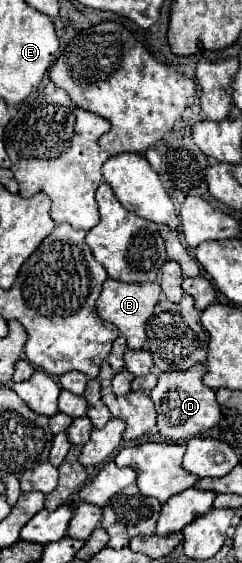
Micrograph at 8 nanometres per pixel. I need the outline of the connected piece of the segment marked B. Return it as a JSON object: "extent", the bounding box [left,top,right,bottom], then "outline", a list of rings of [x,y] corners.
{"extent":[96,279,160,349],"outline":[[[106,279],[104,289],[96,301],[96,311],[104,321],[114,323],[128,341],[128,349],[142,349],[146,343],[146,321],[152,315],[154,305],[160,301],[158,283],[122,283]]]}

